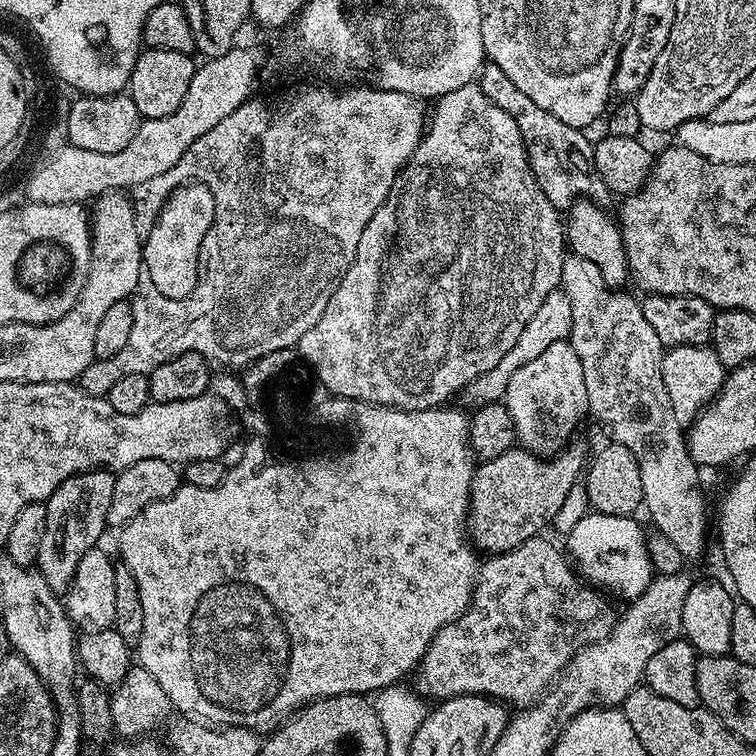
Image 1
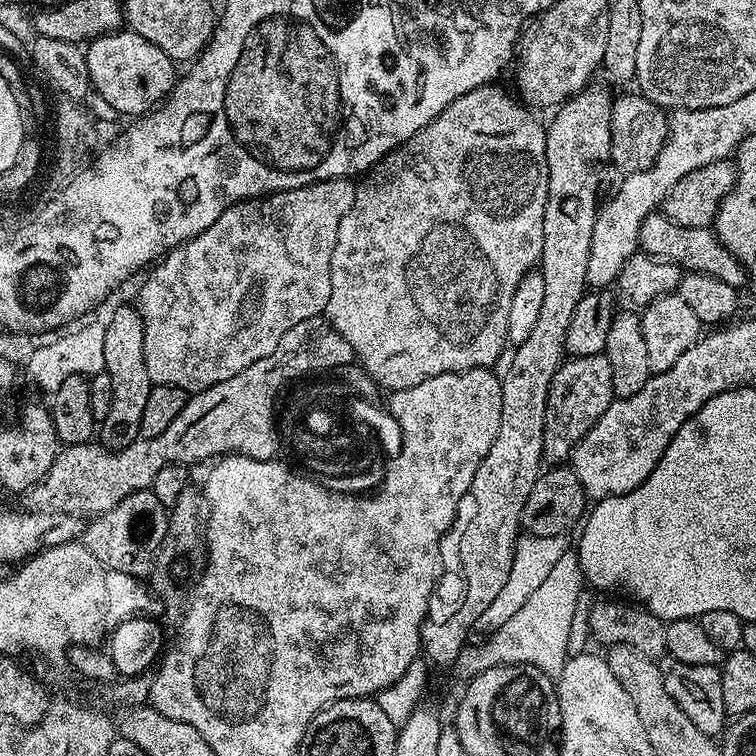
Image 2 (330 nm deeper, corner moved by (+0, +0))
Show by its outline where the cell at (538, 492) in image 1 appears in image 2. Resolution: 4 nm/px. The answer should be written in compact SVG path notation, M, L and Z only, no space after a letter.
M602 354L599 356L574 356L565 359L554 374L546 402L546 426L544 427L544 458L549 465L560 466L571 457L578 442L602 418L602 414L612 405L612 371L610 362Z

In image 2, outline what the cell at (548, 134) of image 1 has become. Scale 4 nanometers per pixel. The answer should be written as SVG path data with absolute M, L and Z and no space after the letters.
M660 210L651 212L646 222L642 222L640 248L657 256L659 260L674 262L682 270L701 272L710 278L718 278L718 282L726 282L726 286L734 286L740 290L748 284L748 272L742 262L738 262L738 258L734 258L734 254L730 254L730 250L722 246L712 228L678 226L670 222L670 218L666 218Z

